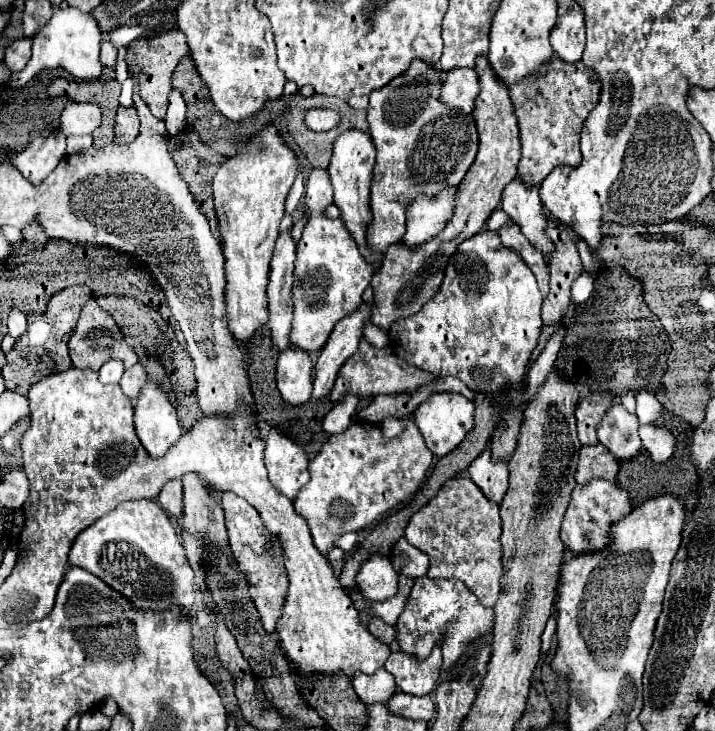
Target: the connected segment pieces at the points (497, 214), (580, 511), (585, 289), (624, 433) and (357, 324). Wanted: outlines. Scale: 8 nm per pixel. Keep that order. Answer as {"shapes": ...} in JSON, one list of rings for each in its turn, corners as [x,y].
{"shapes":[[[[498,208],[498,210],[494,210],[494,214],[488,218],[488,222],[486,222],[486,226],[490,228],[490,230],[494,230],[494,232],[498,232],[502,226],[506,226],[506,224],[514,224],[514,222],[510,222],[510,218]]],[[[600,478],[590,480],[590,484],[576,486],[572,490],[572,500],[562,520],[560,538],[572,554],[586,554],[586,552],[600,552],[602,548],[610,546],[610,528],[614,522],[624,520],[632,512],[632,500],[626,490],[622,490],[614,482],[606,482]]],[[[586,272],[580,274],[571,286],[572,300],[574,300],[576,304],[586,302],[586,300],[590,298],[590,294],[592,294],[592,288],[594,288],[594,278],[592,278],[590,274],[586,274]]],[[[614,404],[598,426],[598,440],[618,460],[630,460],[642,448],[638,426],[640,422],[636,414],[628,414],[622,404]]],[[[362,304],[358,312],[354,312],[352,316],[346,316],[336,324],[326,346],[318,354],[318,360],[314,366],[314,382],[312,382],[314,400],[324,400],[330,394],[330,388],[334,386],[340,366],[358,348],[358,342],[362,338],[362,326],[370,318],[370,310],[372,306]]]]}

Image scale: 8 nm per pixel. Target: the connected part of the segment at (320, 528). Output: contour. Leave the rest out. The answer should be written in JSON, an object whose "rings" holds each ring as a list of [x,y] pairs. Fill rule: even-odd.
{"rings":[[[406,420],[408,426],[404,434],[396,440],[386,440],[380,434],[380,428],[376,424],[368,422],[354,422],[350,428],[346,428],[342,434],[330,436],[330,440],[322,446],[320,454],[310,460],[310,482],[298,492],[294,498],[294,510],[306,518],[316,548],[326,554],[334,548],[334,542],[344,532],[358,532],[366,526],[370,526],[376,518],[396,508],[400,502],[404,502],[426,478],[426,470],[432,464],[432,452],[426,448],[416,424],[412,420]]]}

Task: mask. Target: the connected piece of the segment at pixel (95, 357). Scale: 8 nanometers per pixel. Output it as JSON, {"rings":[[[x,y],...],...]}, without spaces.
{"rings":[[[88,300],[86,306],[82,308],[80,312],[80,318],[78,318],[78,324],[76,324],[76,330],[68,342],[68,348],[70,348],[70,358],[72,358],[72,366],[74,368],[90,368],[90,370],[100,370],[100,366],[112,358],[116,360],[122,360],[126,368],[134,366],[138,362],[138,356],[136,352],[126,344],[118,324],[114,322],[114,318],[104,312],[96,300]]]}

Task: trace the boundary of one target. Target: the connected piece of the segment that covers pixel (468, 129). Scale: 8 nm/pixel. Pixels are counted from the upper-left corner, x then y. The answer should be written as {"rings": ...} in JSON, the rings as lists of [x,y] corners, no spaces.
{"rings":[[[414,60],[402,76],[370,94],[368,124],[370,140],[376,148],[370,188],[374,220],[366,236],[370,250],[386,252],[388,246],[396,244],[406,232],[406,208],[412,198],[418,194],[434,196],[444,186],[458,184],[476,158],[478,132],[474,118],[440,102],[440,90],[440,70],[424,60]]]}

